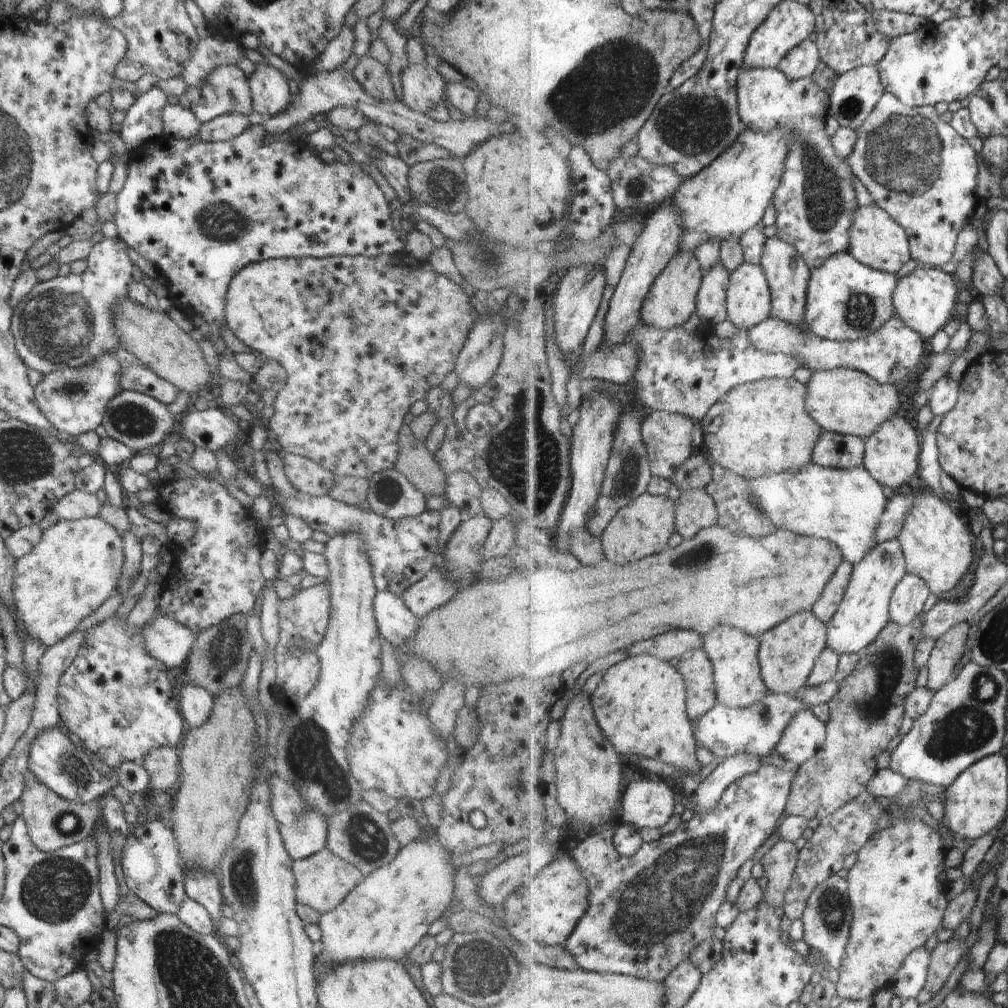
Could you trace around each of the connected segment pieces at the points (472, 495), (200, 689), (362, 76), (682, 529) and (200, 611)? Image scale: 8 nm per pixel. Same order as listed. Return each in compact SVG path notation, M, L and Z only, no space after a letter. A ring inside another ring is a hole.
M452 471L445 479L445 496L464 517L485 515L480 502L481 490L481 486L464 471Z
M186 683L177 688L178 704L190 727L199 727L210 716L213 696L202 686Z
M366 54L366 56L360 58L357 66L351 73L357 80L357 83L360 83L360 86L365 88L370 96L381 101L397 101L387 65L376 61Z
M707 489L682 493L677 508L677 532L685 540L692 540L700 531L719 524L720 513L716 499Z
M186 477L180 480L161 479L161 506L170 515L196 522L195 535L182 544L183 553L169 570L160 592L159 610L162 616L187 626L196 636L199 632L218 625L234 616L248 614L253 610L266 579L260 571L260 557L265 549L264 532L260 521L251 509L247 509L230 494L228 489L208 477Z

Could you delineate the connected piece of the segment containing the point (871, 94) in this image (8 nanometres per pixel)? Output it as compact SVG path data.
M862 65L837 76L829 104L831 116L842 127L861 129L887 93L877 65Z

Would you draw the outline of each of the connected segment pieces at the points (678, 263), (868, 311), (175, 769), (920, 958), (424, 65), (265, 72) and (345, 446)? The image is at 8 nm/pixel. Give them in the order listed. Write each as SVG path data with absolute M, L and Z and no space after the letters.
M683 249L675 256L670 266L655 282L643 306L642 322L661 329L684 327L690 317L699 310L699 294L703 288L705 270L703 264L692 251Z
M850 251L834 255L812 272L806 320L818 336L835 341L869 337L896 315L895 290L900 280L896 274L862 264Z
M168 745L153 748L141 765L148 773L150 789L160 789L165 793L175 791L181 772L176 749Z
M923 946L908 955L902 968L896 973L894 984L889 991L898 1001L919 998L928 982L931 954Z
M425 58L417 63L413 61L411 59L399 74L404 96L400 108L408 107L426 115L432 107L443 101L446 82Z
M269 62L255 64L255 69L247 76L253 110L266 118L282 112L292 98L287 78Z
M406 251L375 257L354 255L266 259L241 268L232 278L225 296L227 328L239 341L267 359L279 362L286 371L286 384L275 398L274 414L266 425L269 431L274 432L282 454L292 453L312 459L335 475L363 479L395 466L399 451L399 430L402 428L404 416L414 402L425 398L431 388L442 385L444 378L455 370L459 352L476 319L477 312L470 304L470 295L464 293L460 284L435 271L428 260L410 256Z

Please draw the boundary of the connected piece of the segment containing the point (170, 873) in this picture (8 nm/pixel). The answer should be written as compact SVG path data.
M160 818L148 820L128 838L121 848L121 864L126 886L140 900L151 906L158 914L178 914L185 893L185 874L173 830Z

